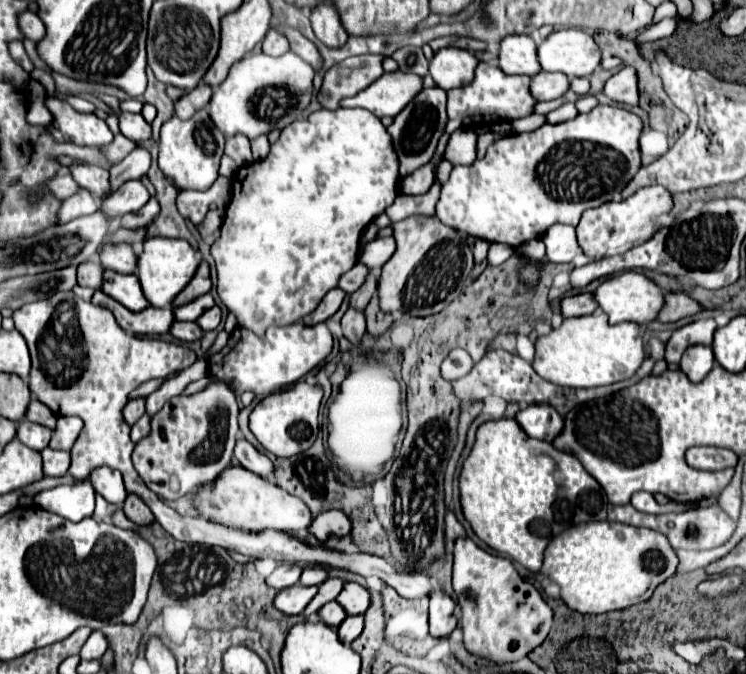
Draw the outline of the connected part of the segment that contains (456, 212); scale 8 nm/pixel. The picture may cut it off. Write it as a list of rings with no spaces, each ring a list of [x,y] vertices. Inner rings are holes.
[[[598,105],[590,113],[580,113],[570,121],[556,125],[546,123],[528,133],[506,135],[486,149],[482,161],[476,159],[472,165],[458,165],[452,169],[450,179],[442,187],[436,215],[444,225],[464,235],[490,243],[506,243],[510,247],[540,239],[554,223],[576,227],[584,209],[598,207],[606,201],[620,201],[622,189],[642,165],[638,145],[642,127],[644,123],[638,115],[612,105]]]

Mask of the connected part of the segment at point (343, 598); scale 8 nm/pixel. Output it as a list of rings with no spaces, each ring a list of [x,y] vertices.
[[[344,583],[342,593],[336,597],[336,601],[346,611],[346,615],[362,615],[370,605],[368,591],[358,583]]]

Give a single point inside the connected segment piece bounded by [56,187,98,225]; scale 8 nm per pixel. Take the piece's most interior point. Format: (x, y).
(82, 202)

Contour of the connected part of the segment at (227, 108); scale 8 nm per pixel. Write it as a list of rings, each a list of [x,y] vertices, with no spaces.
[[[252,53],[234,63],[228,77],[214,91],[208,105],[210,119],[226,137],[244,133],[248,139],[254,139],[272,129],[284,129],[300,119],[308,107],[312,99],[312,77],[312,65],[302,61],[296,53],[284,53],[282,57]]]

